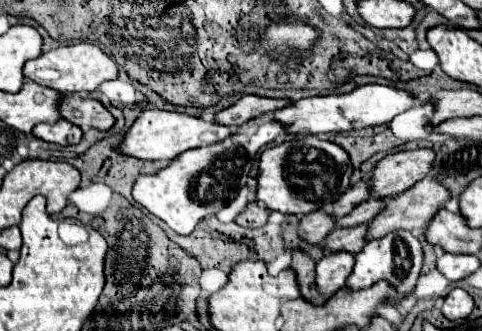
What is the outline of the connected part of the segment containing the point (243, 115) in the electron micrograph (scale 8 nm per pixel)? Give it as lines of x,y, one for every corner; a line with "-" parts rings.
244,95
240,101
236,101
232,107
220,111
216,115
216,121
228,127
238,127
254,117
260,117
270,111
278,111
288,107
292,101
290,99
270,99
270,97
260,97
260,95

